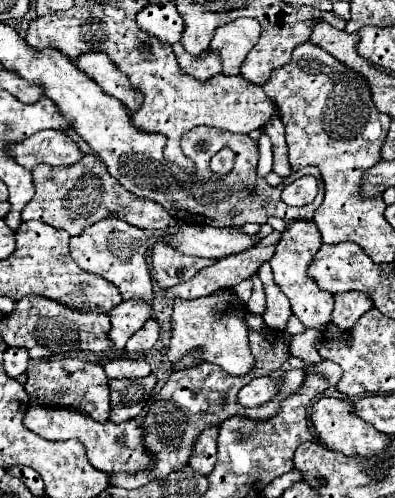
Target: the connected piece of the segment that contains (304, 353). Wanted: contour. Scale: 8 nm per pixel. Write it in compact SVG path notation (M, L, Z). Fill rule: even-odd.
M305 330L305 332L293 336L291 352L293 352L293 356L301 358L305 364L321 362L321 356L317 352L317 342L321 342L321 340L323 338L321 338L319 330Z

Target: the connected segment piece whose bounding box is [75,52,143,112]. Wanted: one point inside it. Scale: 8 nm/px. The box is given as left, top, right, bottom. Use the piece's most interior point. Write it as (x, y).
(96, 65)

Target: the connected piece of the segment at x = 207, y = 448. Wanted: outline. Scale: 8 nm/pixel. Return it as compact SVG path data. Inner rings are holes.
M207 428L201 432L201 436L197 438L195 446L193 446L193 454L189 458L189 466L207 476L213 468L215 468L215 460L217 460L217 432L219 428Z

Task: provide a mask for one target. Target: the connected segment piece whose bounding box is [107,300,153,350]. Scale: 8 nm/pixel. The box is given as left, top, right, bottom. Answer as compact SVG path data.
M121 302L117 304L117 308L113 308L109 312L111 316L111 330L109 330L109 340L113 344L113 350L123 350L127 340L133 336L133 332L137 332L151 316L153 316L153 308L149 304L139 304L139 302Z

